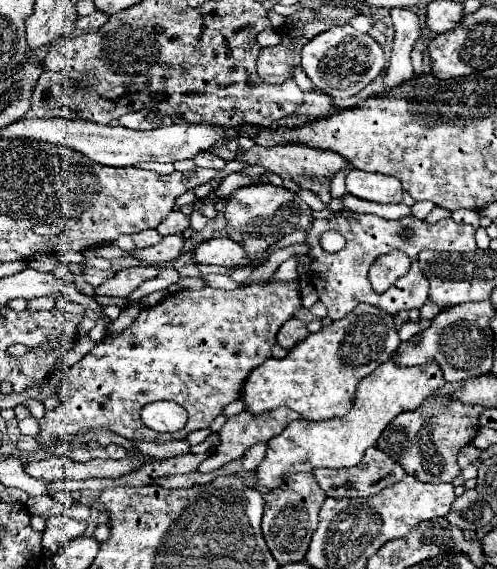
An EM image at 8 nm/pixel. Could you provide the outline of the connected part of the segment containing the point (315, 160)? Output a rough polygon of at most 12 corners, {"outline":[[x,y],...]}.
{"outline":[[253,145],[237,159],[331,201],[331,179],[349,165],[307,145]]}

